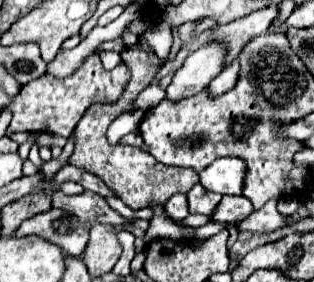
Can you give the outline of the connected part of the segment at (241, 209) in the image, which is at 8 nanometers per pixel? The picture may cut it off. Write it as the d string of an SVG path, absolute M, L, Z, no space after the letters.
M224 196L222 202L218 204L218 208L212 214L214 222L238 222L242 218L248 218L254 212L250 200L246 200L246 196Z

